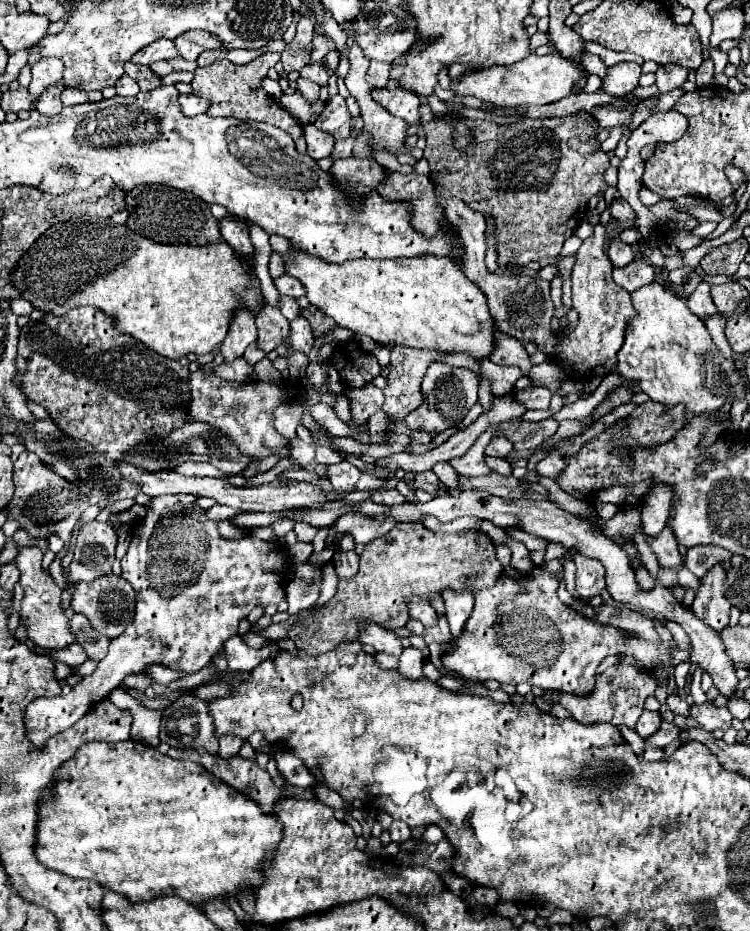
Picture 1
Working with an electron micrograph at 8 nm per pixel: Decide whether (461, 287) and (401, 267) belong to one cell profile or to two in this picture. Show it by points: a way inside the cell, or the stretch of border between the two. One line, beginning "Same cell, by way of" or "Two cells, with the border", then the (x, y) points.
Same cell, by way of (434, 280)

